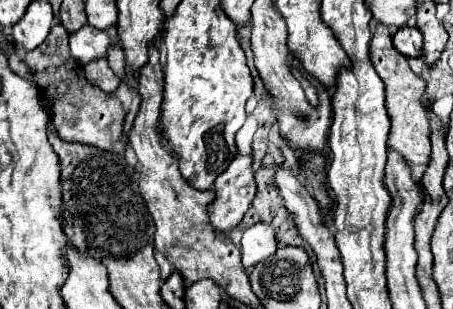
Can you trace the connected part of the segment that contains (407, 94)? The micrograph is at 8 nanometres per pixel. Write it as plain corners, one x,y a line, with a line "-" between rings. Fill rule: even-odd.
381,23
375,25
375,33
373,33
373,41
371,41
369,51
371,51
373,67
379,73
379,77
383,79
385,93
387,93
385,107
387,107
387,113
391,119
387,147
401,153
409,165
427,165
429,153
431,153
431,141
429,141
431,127
427,121
427,113
421,105
421,97
425,93
425,81
409,69
407,57
397,53
397,49
393,49
391,31
387,29
387,25
381,25

